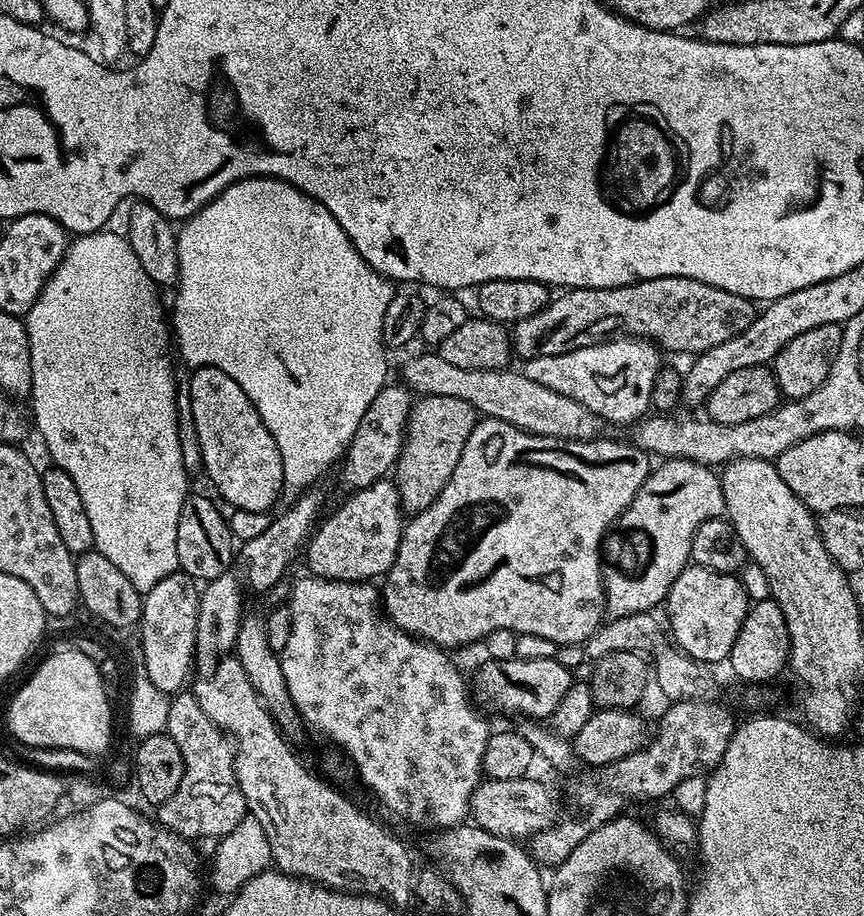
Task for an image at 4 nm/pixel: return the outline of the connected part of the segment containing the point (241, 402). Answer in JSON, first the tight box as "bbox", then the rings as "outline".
{"bbox":[187,368,284,512],"outline":[[[197,368],[187,379],[194,426],[197,427],[204,469],[211,480],[211,487],[220,491],[234,507],[241,508],[244,512],[264,512],[267,508],[274,507],[276,499],[279,501],[284,491],[282,454],[278,454],[278,446],[270,430],[266,430],[258,410],[254,410],[254,402],[242,394],[242,386],[238,386],[230,374],[222,374],[222,370],[217,368]]]}

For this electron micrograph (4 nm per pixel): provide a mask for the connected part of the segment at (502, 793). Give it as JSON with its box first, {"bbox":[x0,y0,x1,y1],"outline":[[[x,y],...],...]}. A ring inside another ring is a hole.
{"bbox":[468,779,557,838],"outline":[[[481,779],[468,800],[468,816],[471,823],[495,836],[509,838],[521,838],[520,836],[524,835],[527,837],[532,833],[543,832],[557,819],[556,800],[550,793],[544,792],[540,784],[534,785],[532,792],[528,792],[528,783],[527,779]]]}

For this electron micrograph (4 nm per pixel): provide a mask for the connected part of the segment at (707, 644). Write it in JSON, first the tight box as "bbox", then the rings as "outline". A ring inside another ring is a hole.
{"bbox":[666,566,750,665],"outline":[[[689,566],[674,578],[668,591],[666,609],[671,639],[680,651],[701,665],[727,661],[734,638],[746,618],[750,599],[735,575]]]}

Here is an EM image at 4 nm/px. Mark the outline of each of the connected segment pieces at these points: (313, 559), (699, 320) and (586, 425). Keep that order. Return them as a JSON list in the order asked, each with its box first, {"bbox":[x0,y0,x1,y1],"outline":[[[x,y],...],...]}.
[{"bbox":[307,478,402,582],"outline":[[[388,478],[373,482],[369,488],[353,491],[349,496],[352,497],[333,516],[328,517],[324,522],[322,520],[315,531],[311,533],[311,536],[313,536],[312,541],[308,544],[307,571],[322,580],[372,582],[387,573],[388,567],[392,565],[398,554],[400,533],[402,531],[400,496],[396,493],[395,483]]]},{"bbox":[511,276,758,360],"outline":[[[685,276],[639,280],[621,288],[570,288],[561,291],[559,295],[557,300],[556,297],[549,299],[548,305],[538,310],[538,314],[519,320],[511,329],[512,347],[517,357],[532,360],[535,356],[565,356],[567,352],[576,352],[591,344],[599,344],[620,333],[647,340],[665,353],[668,351],[699,354],[742,334],[755,322],[758,315],[757,305],[753,301]]]},{"bbox":[404,350,602,440],"outline":[[[424,350],[421,356],[412,356],[404,364],[404,388],[420,396],[462,398],[470,402],[481,417],[501,420],[535,436],[549,436],[559,440],[595,440],[601,435],[602,421],[591,410],[574,398],[562,394],[555,387],[547,388],[528,376],[519,376],[513,370],[483,372],[462,370],[462,366],[450,366],[446,358],[435,351]]]}]

